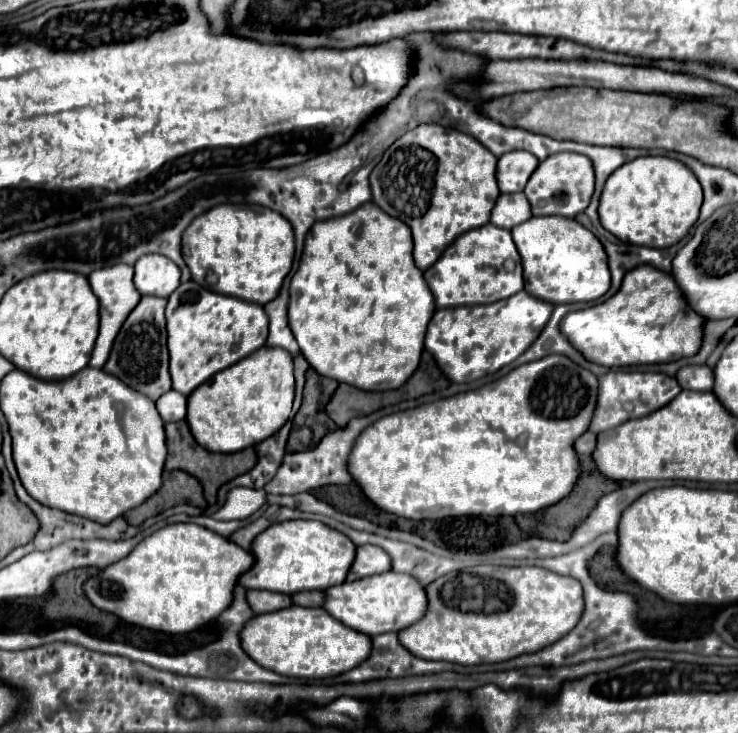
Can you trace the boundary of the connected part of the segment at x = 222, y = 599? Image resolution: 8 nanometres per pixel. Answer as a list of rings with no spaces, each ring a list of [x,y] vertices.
[[[174,523],[154,531],[144,541],[140,541],[140,545],[128,557],[108,565],[108,569],[102,569],[98,575],[90,577],[84,583],[84,593],[92,601],[92,605],[106,613],[114,613],[126,623],[162,633],[188,633],[214,621],[232,603],[232,589],[236,585],[236,579],[244,571],[248,571],[252,563],[252,553],[240,549],[230,539],[220,537],[218,533],[194,523]]]

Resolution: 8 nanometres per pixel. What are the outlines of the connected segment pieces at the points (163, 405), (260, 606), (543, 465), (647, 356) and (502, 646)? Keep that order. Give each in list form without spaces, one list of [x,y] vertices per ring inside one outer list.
[[[168,391],[164,397],[156,401],[156,409],[164,423],[168,421],[182,421],[186,417],[186,397],[178,391]]]
[[[248,591],[246,597],[248,597],[248,605],[254,611],[254,615],[286,609],[292,605],[290,595],[274,593],[274,591]]]
[[[548,355],[480,389],[378,419],[356,439],[348,455],[348,473],[378,509],[414,521],[536,513],[566,497],[580,475],[572,443],[588,429],[596,391],[596,375],[564,355]]]
[[[640,265],[624,275],[622,287],[604,303],[568,313],[560,331],[584,355],[604,367],[668,363],[698,353],[704,319],[694,313],[670,273]]]
[[[476,565],[464,571],[452,571],[426,585],[428,609],[426,615],[414,625],[398,631],[400,643],[412,649],[416,657],[440,659],[460,665],[498,663],[522,653],[544,649],[564,637],[580,619],[584,609],[582,587],[576,579],[556,575],[540,567],[502,567],[502,565]]]

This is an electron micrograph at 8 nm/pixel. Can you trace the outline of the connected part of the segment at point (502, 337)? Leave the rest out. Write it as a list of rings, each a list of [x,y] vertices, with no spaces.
[[[526,291],[488,305],[436,309],[428,323],[424,347],[432,353],[448,381],[468,383],[510,365],[518,355],[522,355],[540,335],[540,329],[544,329],[552,309],[552,303],[536,299]]]

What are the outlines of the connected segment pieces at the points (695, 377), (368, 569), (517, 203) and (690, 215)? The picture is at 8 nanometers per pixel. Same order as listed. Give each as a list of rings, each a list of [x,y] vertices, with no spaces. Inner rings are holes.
[[[686,365],[676,373],[682,389],[690,391],[712,391],[714,373],[708,365]]]
[[[362,545],[356,549],[356,559],[348,571],[346,581],[356,581],[362,577],[378,575],[390,569],[390,557],[384,549],[376,545]]]
[[[512,193],[512,195],[500,195],[494,209],[490,223],[502,229],[512,229],[532,217],[530,203],[524,193]]]
[[[648,155],[624,163],[608,177],[600,195],[598,215],[602,227],[620,241],[664,249],[688,235],[690,227],[698,221],[700,205],[702,187],[684,163]]]

